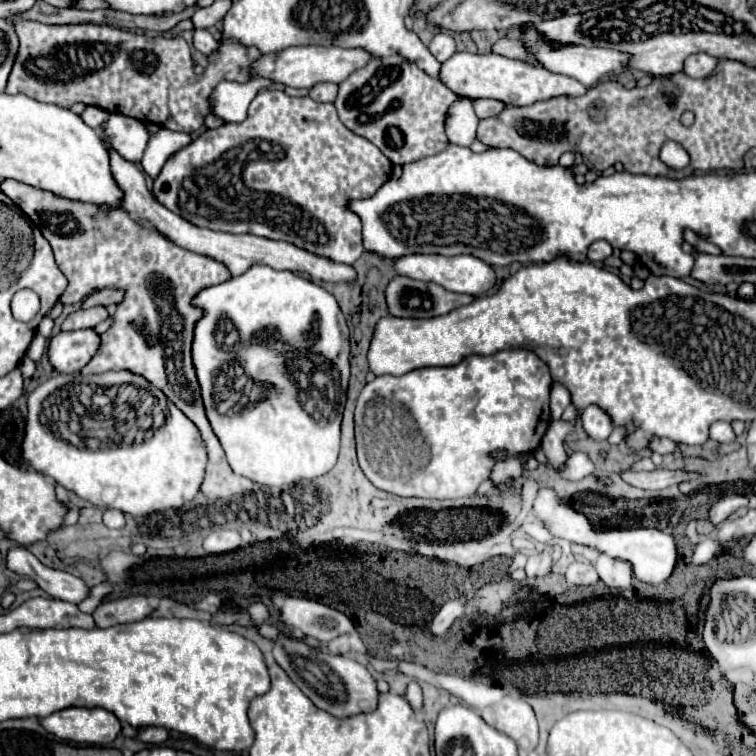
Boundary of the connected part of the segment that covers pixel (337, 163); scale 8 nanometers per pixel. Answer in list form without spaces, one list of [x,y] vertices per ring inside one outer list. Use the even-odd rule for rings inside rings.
[[[264,89],[250,103],[246,121],[210,129],[174,153],[154,179],[154,195],[166,209],[198,227],[278,239],[318,257],[352,265],[364,253],[362,223],[348,211],[346,203],[374,195],[390,179],[390,173],[390,159],[376,145],[346,129],[332,103],[318,103],[310,95],[290,97],[278,89]],[[260,141],[270,143],[270,149],[256,147]]]

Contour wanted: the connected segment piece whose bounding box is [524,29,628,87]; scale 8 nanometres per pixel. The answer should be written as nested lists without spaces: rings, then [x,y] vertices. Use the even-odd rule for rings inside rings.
[[[534,29],[526,31],[524,35],[524,43],[526,47],[530,47],[536,53],[536,59],[552,73],[562,73],[568,77],[578,79],[580,83],[584,83],[586,87],[596,85],[600,79],[606,79],[612,73],[622,73],[626,69],[626,61],[628,55],[618,53],[614,49],[598,49],[598,47],[576,47],[576,45],[566,45],[566,47],[554,47],[548,41],[544,41]]]

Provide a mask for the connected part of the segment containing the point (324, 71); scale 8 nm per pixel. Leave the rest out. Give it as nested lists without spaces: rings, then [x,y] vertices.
[[[290,47],[278,53],[262,55],[252,65],[252,75],[268,77],[276,83],[290,87],[306,87],[312,89],[316,83],[342,83],[354,69],[362,69],[374,57],[366,53],[366,49],[344,49],[344,47]]]

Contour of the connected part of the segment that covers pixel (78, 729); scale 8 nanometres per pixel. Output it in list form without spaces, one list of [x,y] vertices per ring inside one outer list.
[[[68,707],[40,719],[40,723],[46,731],[58,735],[60,739],[90,745],[112,743],[122,729],[118,717],[102,707]]]

